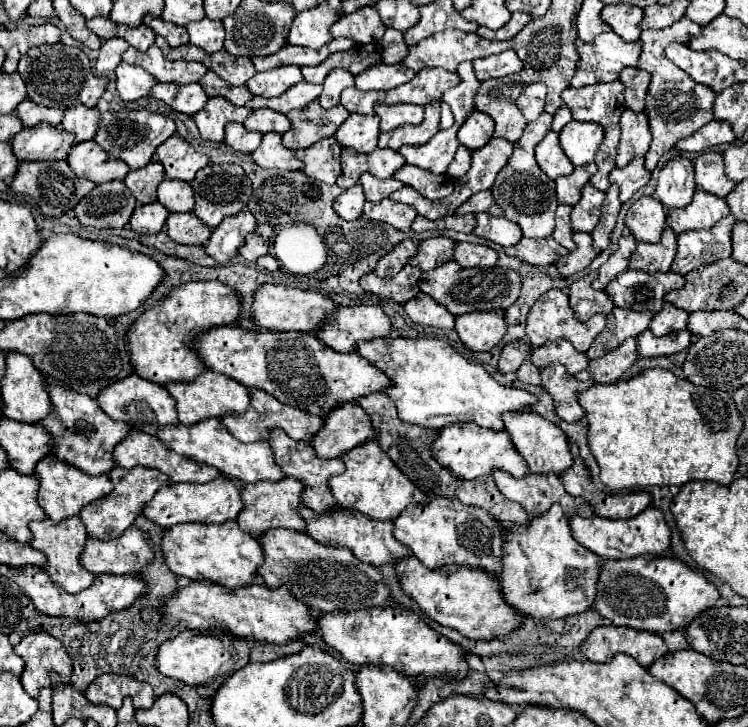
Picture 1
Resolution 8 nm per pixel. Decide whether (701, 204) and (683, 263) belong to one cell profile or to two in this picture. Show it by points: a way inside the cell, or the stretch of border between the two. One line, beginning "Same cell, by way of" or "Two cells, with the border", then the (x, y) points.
Two cells, with the border (677, 235), (681, 234), (682, 232), (711, 228), (712, 226), (714, 226), (714, 224), (716, 224), (716, 222), (719, 222), (722, 218), (731, 215)

